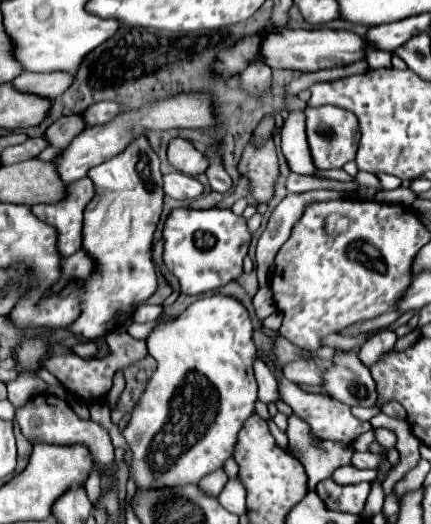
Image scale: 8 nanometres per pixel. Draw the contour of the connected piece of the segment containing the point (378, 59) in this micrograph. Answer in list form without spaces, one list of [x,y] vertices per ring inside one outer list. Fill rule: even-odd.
[[[371,49],[367,53],[367,63],[369,63],[371,69],[391,67],[391,53],[389,51],[381,51],[381,49]]]

